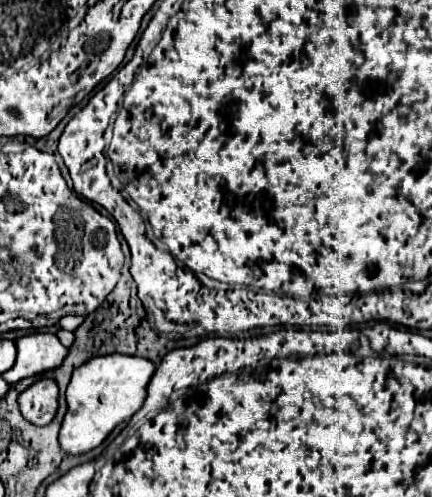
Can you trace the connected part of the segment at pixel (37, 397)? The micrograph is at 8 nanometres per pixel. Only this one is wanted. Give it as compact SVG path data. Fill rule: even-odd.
M40 379L18 395L20 413L34 425L46 425L52 421L58 409L58 387L54 379Z

